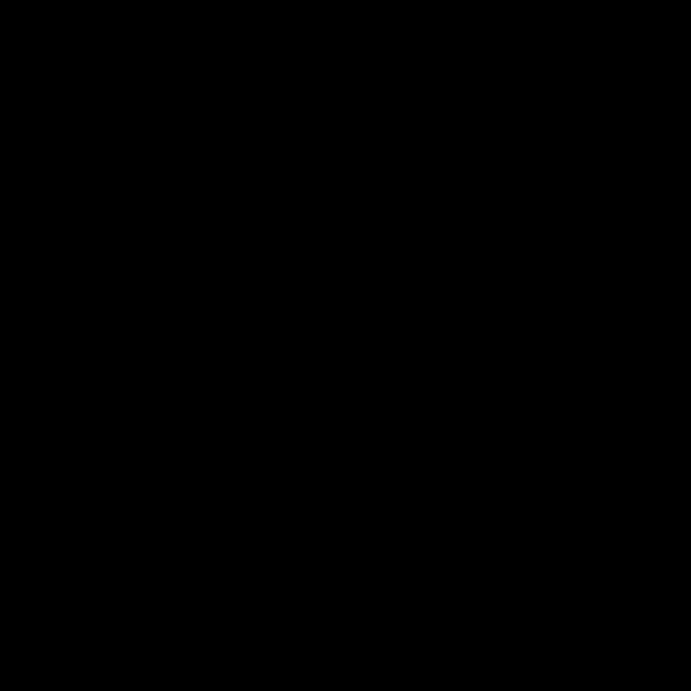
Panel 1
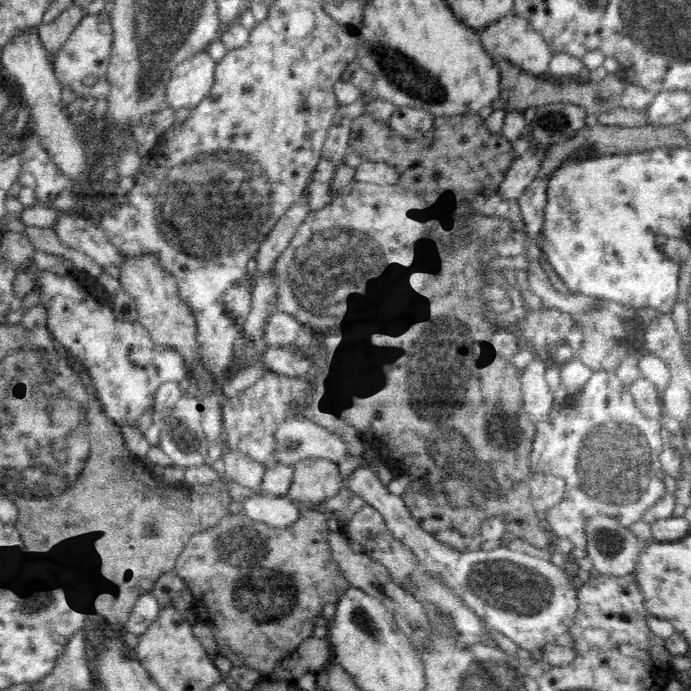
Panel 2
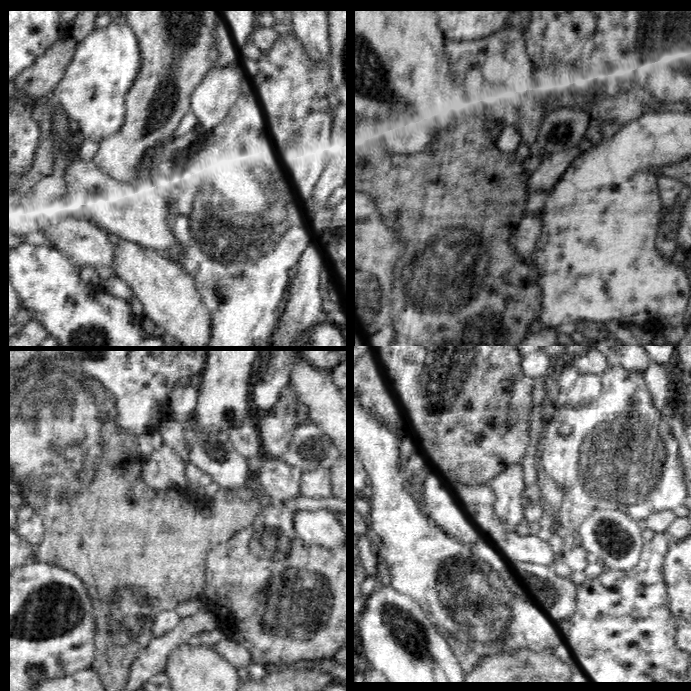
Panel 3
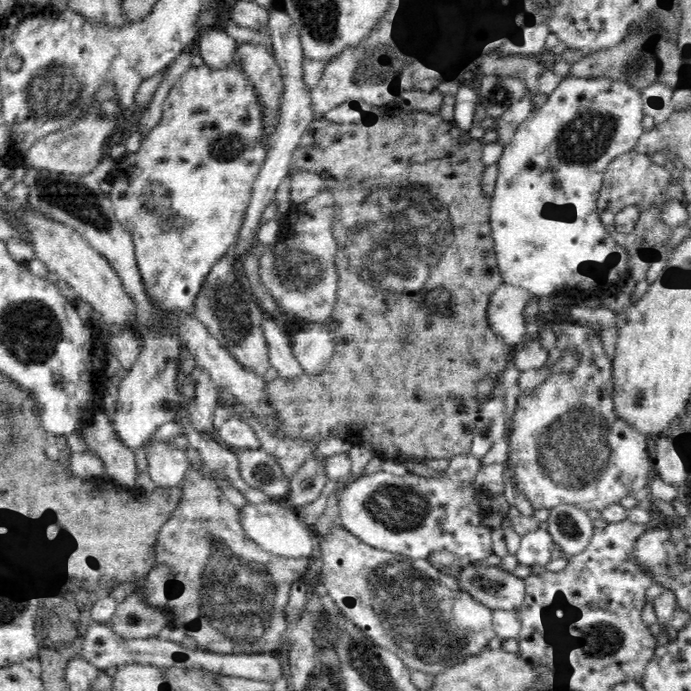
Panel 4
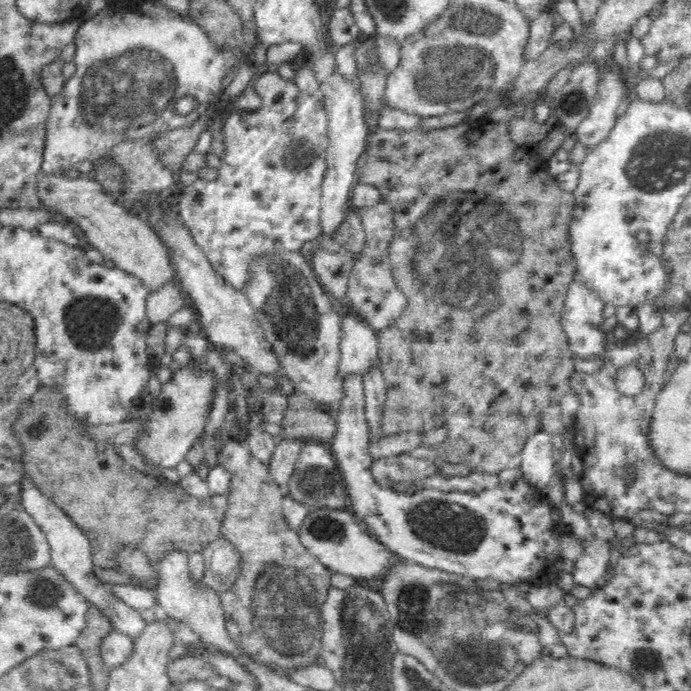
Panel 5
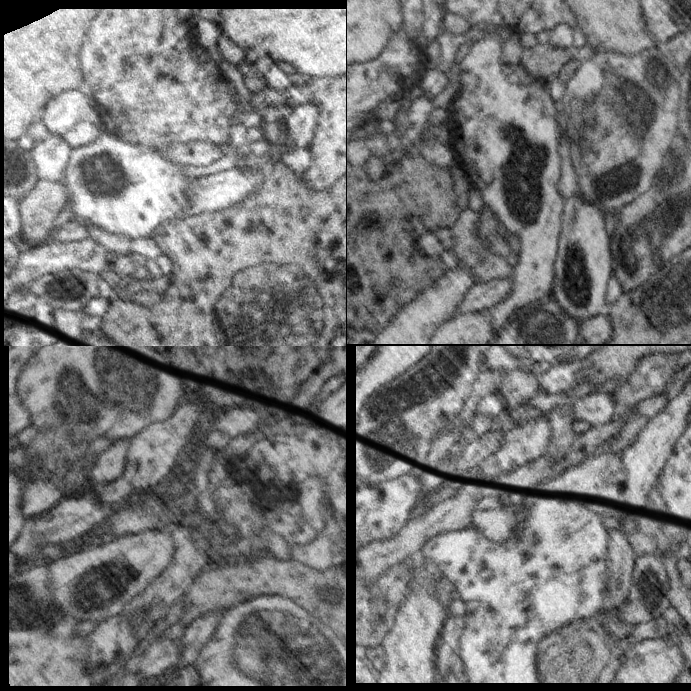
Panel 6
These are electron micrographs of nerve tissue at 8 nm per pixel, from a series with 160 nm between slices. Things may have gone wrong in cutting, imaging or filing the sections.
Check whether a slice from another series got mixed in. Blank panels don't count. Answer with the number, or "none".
none

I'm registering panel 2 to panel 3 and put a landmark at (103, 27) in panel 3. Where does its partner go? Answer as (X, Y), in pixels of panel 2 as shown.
(89, 22)

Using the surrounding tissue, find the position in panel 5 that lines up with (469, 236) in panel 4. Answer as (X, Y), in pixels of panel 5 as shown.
(534, 246)

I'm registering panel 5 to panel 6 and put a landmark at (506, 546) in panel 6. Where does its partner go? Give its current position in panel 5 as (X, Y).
(125, 340)

